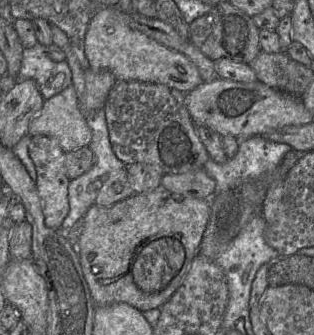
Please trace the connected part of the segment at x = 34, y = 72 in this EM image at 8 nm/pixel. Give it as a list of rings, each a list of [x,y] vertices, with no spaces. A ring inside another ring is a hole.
[[[40,43],[30,48],[24,48],[21,67],[17,76],[19,80],[34,80],[45,100],[72,84],[72,72],[68,62],[66,60],[55,62],[50,58],[49,53],[49,46]],[[59,72],[65,75],[63,84],[59,87],[50,87],[48,85],[50,76]]]

